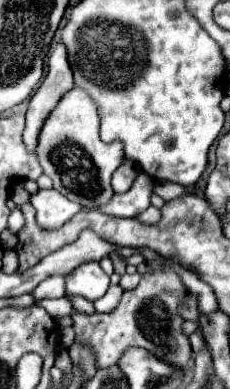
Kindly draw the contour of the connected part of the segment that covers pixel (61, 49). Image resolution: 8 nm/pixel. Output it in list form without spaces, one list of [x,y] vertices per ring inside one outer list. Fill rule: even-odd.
[[[57,44],[53,54],[49,56],[49,72],[39,90],[31,96],[27,108],[27,126],[23,132],[23,142],[27,152],[35,154],[39,132],[59,100],[73,88],[73,74],[67,62],[67,52],[63,44]]]

